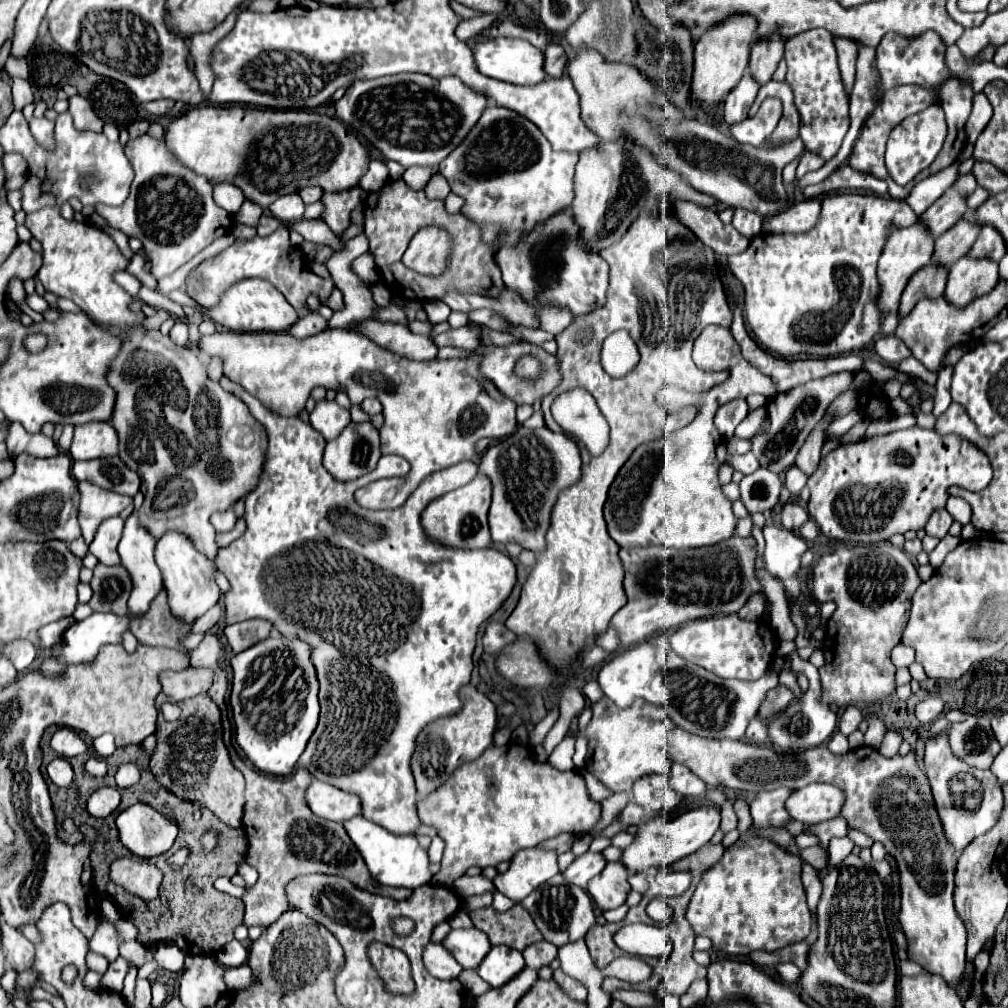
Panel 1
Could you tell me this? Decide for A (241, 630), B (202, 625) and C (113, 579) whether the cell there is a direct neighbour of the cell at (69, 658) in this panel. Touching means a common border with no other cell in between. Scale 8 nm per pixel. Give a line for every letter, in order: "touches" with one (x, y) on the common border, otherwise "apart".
A: apart
B: apart
C: touches (108, 611)

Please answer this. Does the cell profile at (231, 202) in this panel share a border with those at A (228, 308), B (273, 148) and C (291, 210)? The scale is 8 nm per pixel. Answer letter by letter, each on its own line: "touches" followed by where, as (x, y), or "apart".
A: apart
B: touches (232, 185)
C: apart

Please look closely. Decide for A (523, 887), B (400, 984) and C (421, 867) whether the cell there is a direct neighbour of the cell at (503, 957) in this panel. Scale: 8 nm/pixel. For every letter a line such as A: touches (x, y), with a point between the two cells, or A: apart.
A: apart
B: apart
C: apart

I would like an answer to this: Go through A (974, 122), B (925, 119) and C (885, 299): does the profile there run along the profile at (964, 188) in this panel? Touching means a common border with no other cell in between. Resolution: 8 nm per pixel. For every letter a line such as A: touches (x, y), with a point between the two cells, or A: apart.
A: apart
B: apart
C: touches (927, 228)

